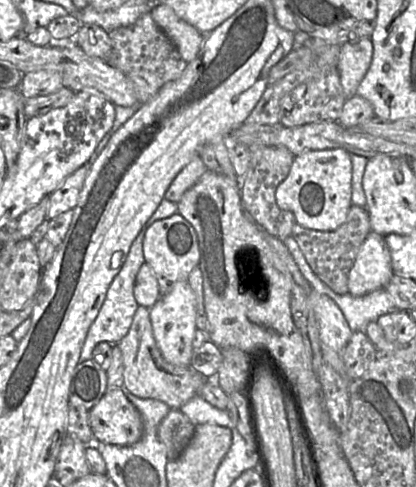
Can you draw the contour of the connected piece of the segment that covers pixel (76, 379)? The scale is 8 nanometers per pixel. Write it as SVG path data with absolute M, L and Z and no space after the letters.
M92 359L76 366L69 390L69 407L83 406L87 410L91 410L103 397L107 391L107 372L105 372L96 362Z

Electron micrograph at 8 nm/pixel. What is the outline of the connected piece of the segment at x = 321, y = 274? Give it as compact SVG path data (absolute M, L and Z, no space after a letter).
M351 205L346 220L334 231L317 231L295 223L291 237L298 243L314 274L336 294L348 294L348 273L359 248L371 231L366 207Z

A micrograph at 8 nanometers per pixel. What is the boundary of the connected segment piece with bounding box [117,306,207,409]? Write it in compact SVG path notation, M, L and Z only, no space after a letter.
M139 306L127 335L117 344L123 359L123 387L130 394L166 403L171 409L180 409L193 397L199 395L207 378L190 366L181 367L167 362L162 356L153 336L150 309Z

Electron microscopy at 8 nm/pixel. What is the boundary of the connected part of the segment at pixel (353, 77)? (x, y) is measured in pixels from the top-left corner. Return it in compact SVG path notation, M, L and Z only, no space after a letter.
M360 38L340 46L338 72L340 84L346 98L356 95L372 61L373 43L370 38Z

